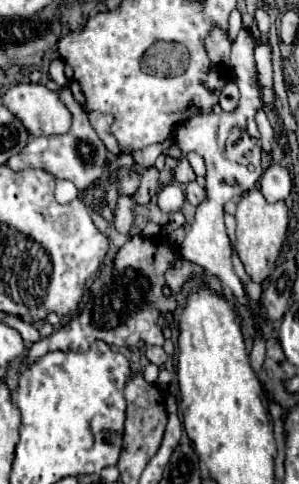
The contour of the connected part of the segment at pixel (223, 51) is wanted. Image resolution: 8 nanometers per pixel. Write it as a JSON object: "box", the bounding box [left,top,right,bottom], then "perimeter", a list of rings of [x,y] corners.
{"box":[207,29,231,65],"perimeter":[[[213,29],[207,37],[207,51],[213,65],[229,65],[229,49],[231,43],[227,41],[227,37],[223,37],[223,31]]]}

